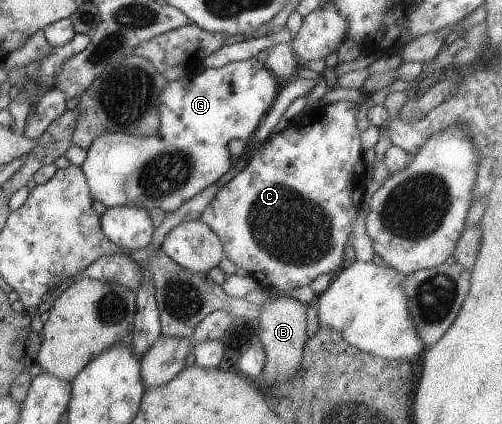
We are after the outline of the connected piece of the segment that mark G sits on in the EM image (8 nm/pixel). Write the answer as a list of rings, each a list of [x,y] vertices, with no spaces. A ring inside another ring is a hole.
[[[255,57],[166,81],[159,94],[159,128],[155,134],[104,132],[84,150],[86,155],[80,167],[90,197],[105,208],[126,206],[147,211],[159,209],[165,214],[173,212],[233,166],[228,142],[251,138],[278,90],[272,73]],[[135,168],[139,180],[143,180],[143,194],[127,198],[121,186]]]

